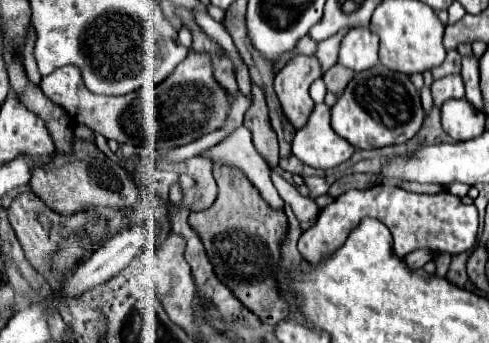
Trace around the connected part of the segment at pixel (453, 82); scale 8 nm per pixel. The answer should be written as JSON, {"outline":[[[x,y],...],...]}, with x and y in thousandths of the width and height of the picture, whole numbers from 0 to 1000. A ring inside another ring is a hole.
{"outline":[[[914,222],[914,227],[890,233],[881,251],[881,274],[885,274],[885,303],[894,315],[902,315],[906,297],[914,297],[922,286],[951,286],[951,257],[947,257],[943,222]]]}

